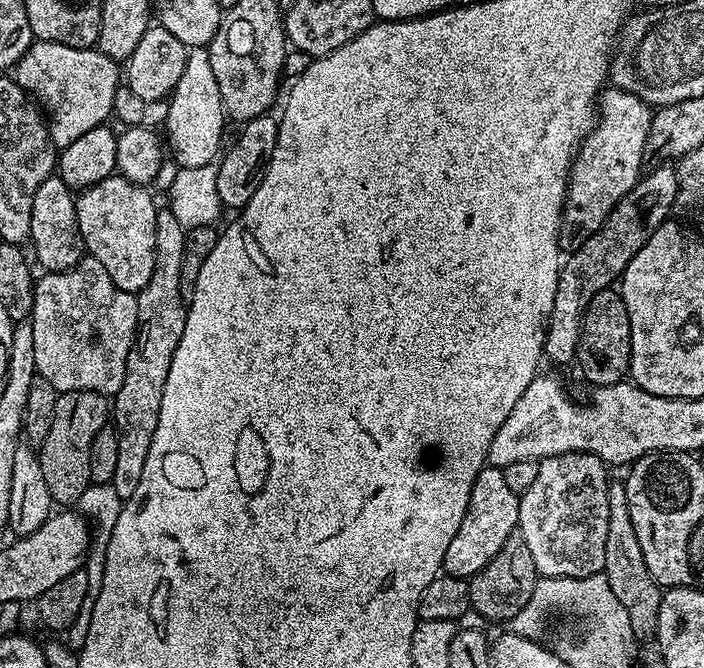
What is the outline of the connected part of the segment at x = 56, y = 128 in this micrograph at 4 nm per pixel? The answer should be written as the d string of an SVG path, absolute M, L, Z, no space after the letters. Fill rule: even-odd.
M41 40L35 41L19 60L12 76L16 84L22 86L49 116L46 123L52 144L63 150L75 139L86 134L86 131L101 127L111 117L115 109L117 90L122 82L122 72L118 68L119 63L102 54L98 48L76 48Z

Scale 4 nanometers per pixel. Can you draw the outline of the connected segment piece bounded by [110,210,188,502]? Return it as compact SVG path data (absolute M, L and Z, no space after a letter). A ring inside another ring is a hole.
M157 211L154 226L154 274L150 274L150 282L146 282L146 286L136 296L136 337L126 362L126 378L122 378L122 386L110 404L110 416L118 438L118 462L112 485L114 490L118 490L118 498L122 502L129 500L134 490L138 490L138 481L146 466L146 454L150 454L150 442L154 442L154 430L158 430L166 374L170 374L172 355L174 350L178 350L182 330L186 330L188 309L178 286L178 278L182 274L182 250L186 250L185 231L172 212Z

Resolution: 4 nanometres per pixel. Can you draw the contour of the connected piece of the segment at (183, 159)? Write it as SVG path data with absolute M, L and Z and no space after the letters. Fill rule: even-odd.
M207 47L191 49L186 58L186 70L182 70L182 78L178 78L178 86L174 86L168 100L168 116L163 123L163 127L168 128L166 148L171 159L181 168L213 163L222 152L224 120L222 94L218 90L218 78L214 78L214 66L210 66Z

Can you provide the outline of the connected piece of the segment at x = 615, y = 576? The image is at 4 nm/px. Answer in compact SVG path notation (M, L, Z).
M609 483L608 497L610 498L610 526L606 530L603 575L608 577L610 590L614 590L618 602L626 606L626 614L630 614L633 633L637 637L651 637L656 630L662 589L650 574L650 570L646 570L646 558L642 558L642 546L638 546L638 534L634 534L634 522L630 522L630 506L626 502L623 483Z

